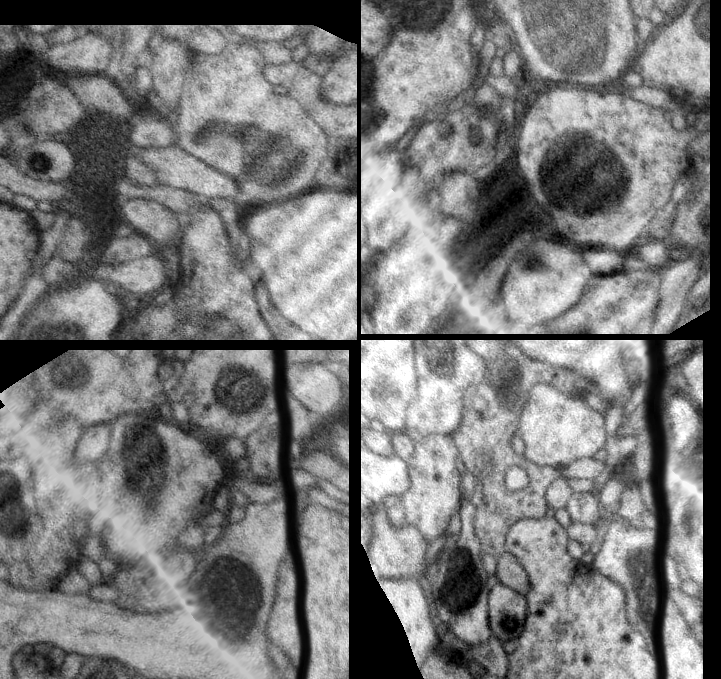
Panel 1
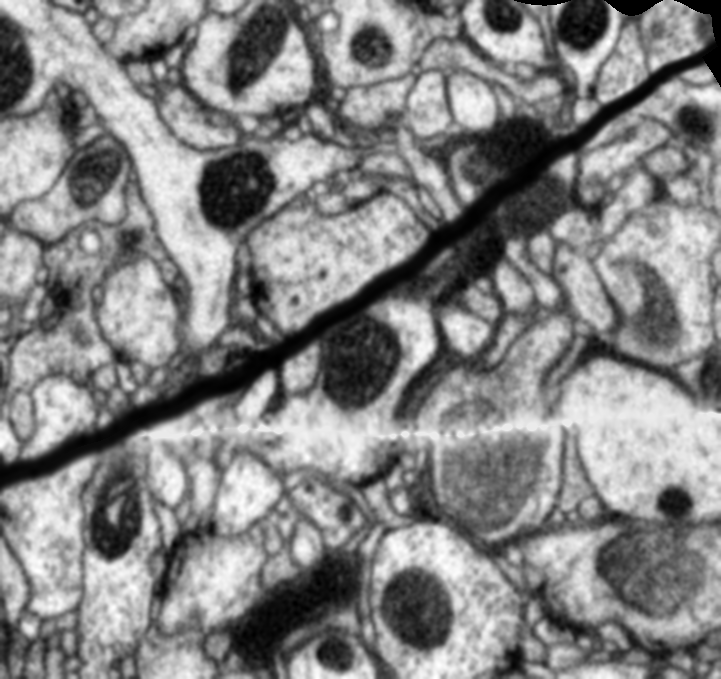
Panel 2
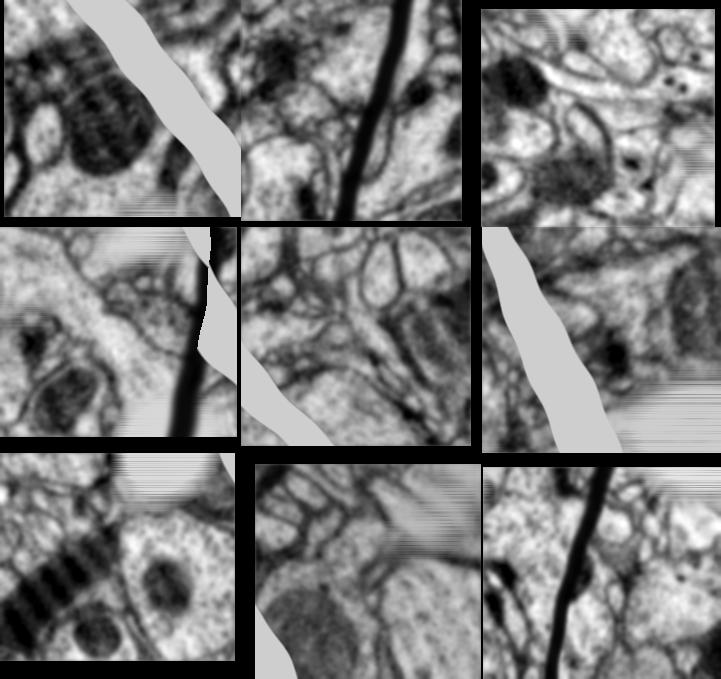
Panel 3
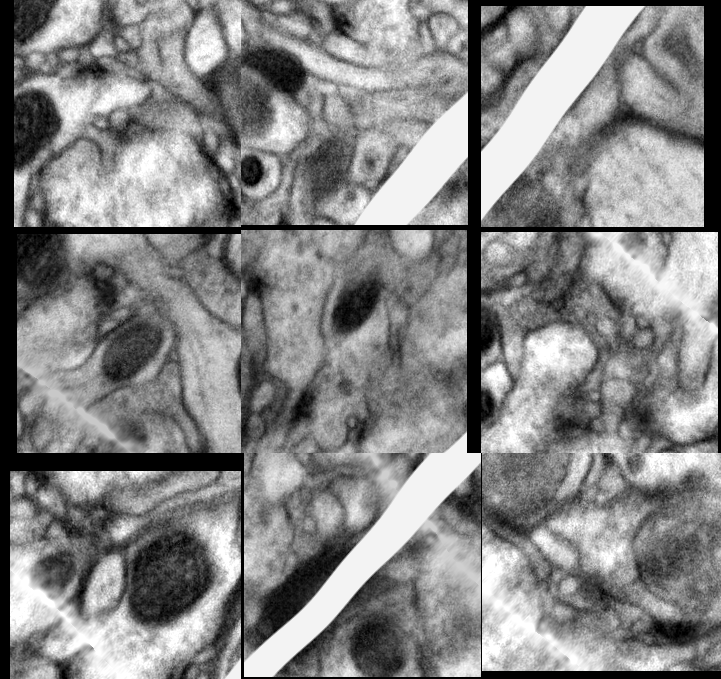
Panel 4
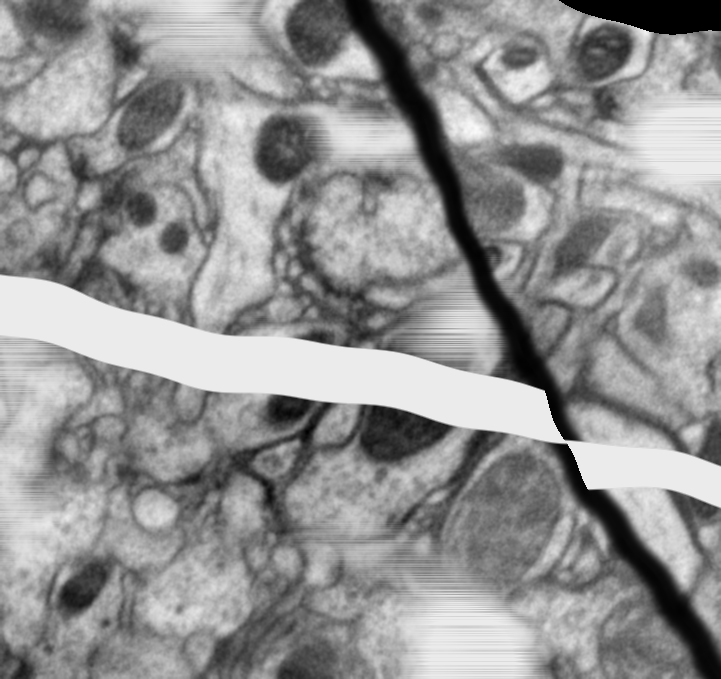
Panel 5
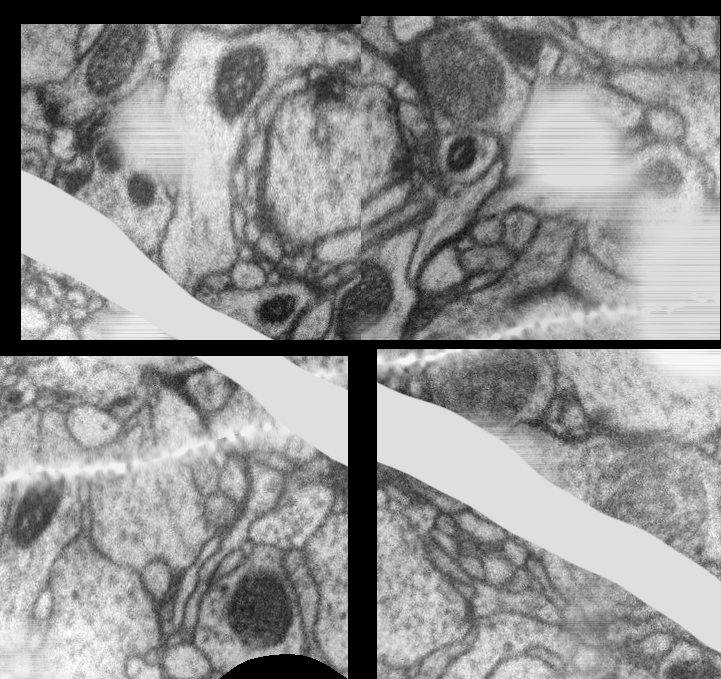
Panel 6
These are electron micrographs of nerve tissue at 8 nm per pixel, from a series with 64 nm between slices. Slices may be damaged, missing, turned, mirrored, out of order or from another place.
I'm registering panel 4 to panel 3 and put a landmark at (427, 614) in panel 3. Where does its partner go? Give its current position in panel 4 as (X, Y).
(632, 195)

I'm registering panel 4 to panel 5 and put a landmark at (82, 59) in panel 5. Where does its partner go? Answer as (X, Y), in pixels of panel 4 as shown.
(63, 299)

